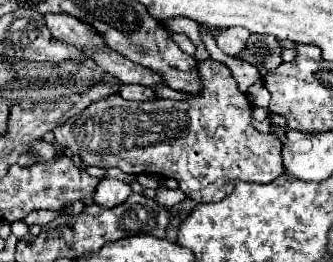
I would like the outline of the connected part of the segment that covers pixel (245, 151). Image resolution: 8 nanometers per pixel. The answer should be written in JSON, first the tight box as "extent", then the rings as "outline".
{"extent":[53,59,283,203],"outline":[[[205,59],[197,65],[197,75],[201,77],[201,93],[189,95],[187,99],[151,99],[151,101],[127,101],[113,93],[105,99],[91,103],[83,113],[59,125],[53,133],[63,149],[71,149],[85,165],[97,167],[119,167],[125,173],[161,173],[163,177],[173,177],[189,199],[197,203],[221,201],[235,189],[235,181],[259,181],[271,183],[275,177],[283,175],[281,163],[281,141],[273,133],[261,133],[251,125],[251,103],[245,93],[239,91],[239,83],[227,65]]]}

